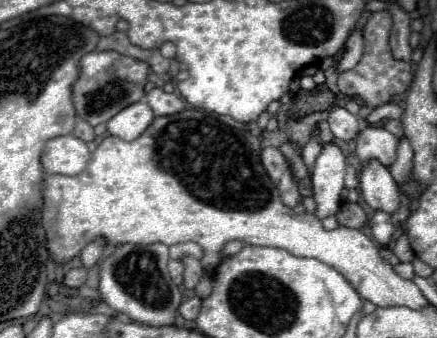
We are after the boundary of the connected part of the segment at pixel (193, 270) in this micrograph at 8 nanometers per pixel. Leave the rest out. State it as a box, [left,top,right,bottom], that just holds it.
[181,256,203,288]

